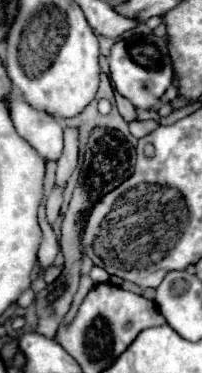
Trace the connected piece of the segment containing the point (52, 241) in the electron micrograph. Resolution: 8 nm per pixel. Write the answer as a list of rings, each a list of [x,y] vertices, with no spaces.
[[[45,204],[39,206],[39,226],[41,226],[41,232],[43,232],[43,236],[41,236],[43,240],[39,244],[39,262],[41,262],[43,268],[47,268],[55,260],[55,256],[59,252],[59,244],[57,244],[57,238],[55,238],[51,226],[45,220]]]

